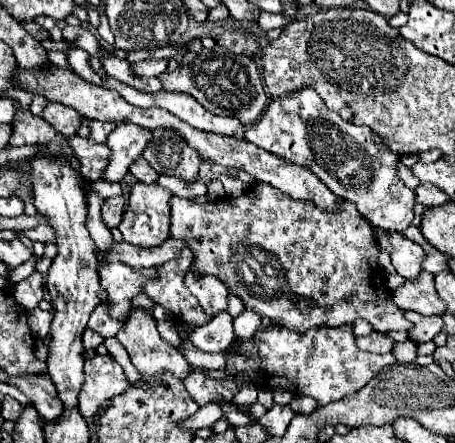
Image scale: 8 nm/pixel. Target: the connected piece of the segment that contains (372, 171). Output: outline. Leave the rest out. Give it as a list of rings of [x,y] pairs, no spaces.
[[[303,87],[285,97],[271,97],[265,113],[243,135],[249,143],[313,171],[335,195],[353,201],[373,227],[403,231],[413,221],[415,193],[397,173],[399,155],[385,149],[385,141],[369,127],[353,125],[329,111],[319,93]]]

